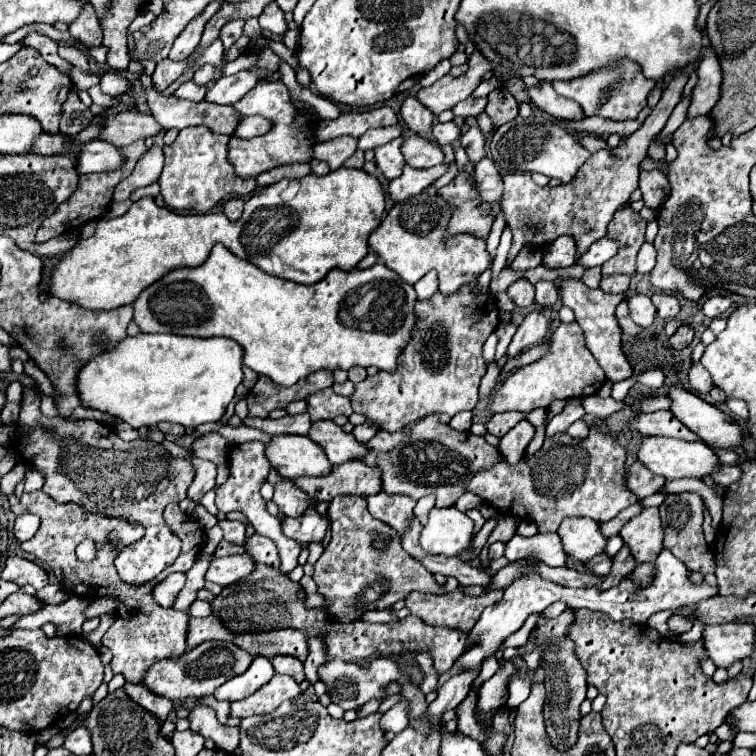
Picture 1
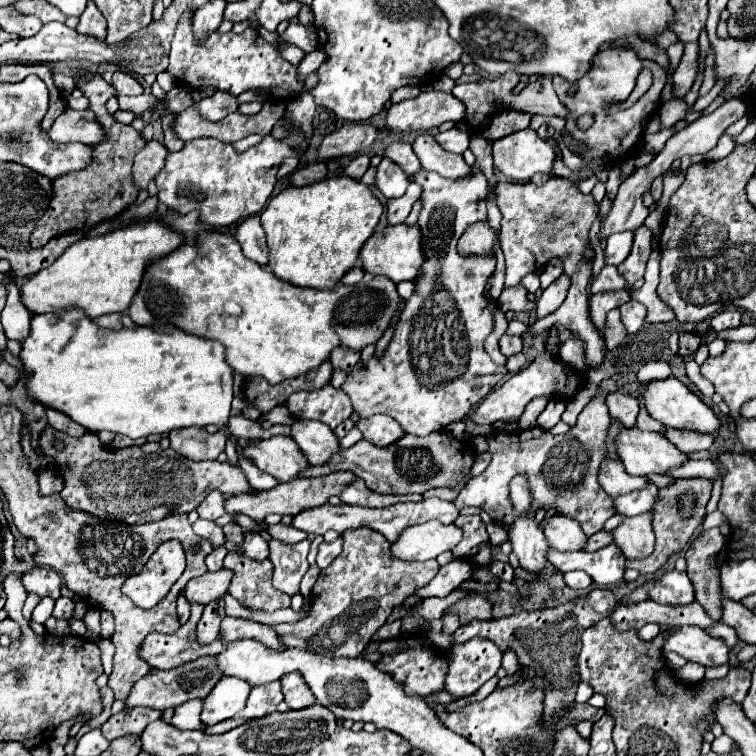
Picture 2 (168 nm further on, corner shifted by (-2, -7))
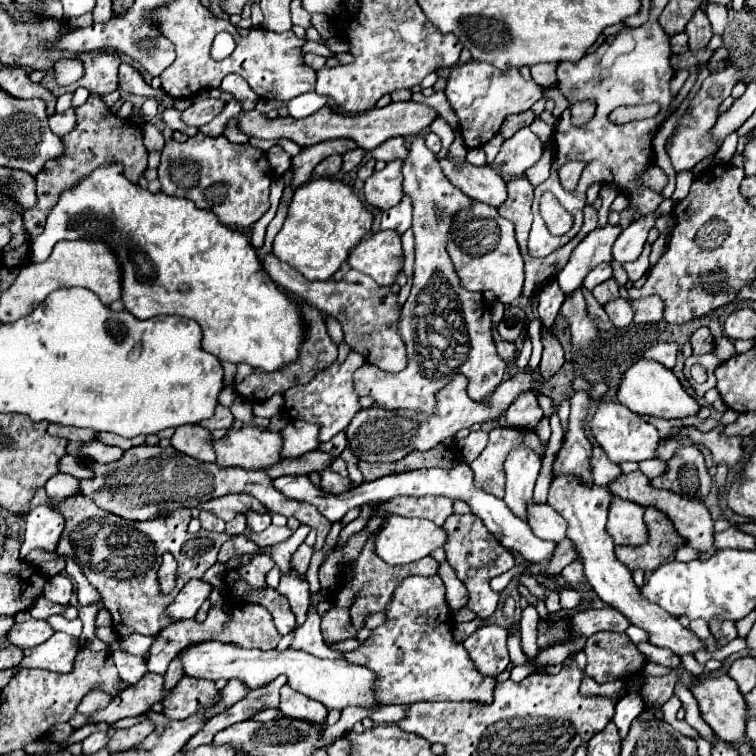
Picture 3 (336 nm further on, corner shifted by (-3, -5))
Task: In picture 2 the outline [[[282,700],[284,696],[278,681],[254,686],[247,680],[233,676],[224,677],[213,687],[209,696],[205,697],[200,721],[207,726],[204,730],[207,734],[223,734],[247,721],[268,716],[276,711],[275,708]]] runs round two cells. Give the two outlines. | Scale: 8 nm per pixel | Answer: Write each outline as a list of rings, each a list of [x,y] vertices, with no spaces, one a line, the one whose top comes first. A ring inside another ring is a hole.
[[[224,677],[202,704],[200,721],[211,727],[242,712],[254,685],[237,677]]]
[[[278,681],[254,686],[242,712],[233,718],[222,721],[204,730],[207,734],[223,734],[253,719],[261,719],[276,711],[279,702],[284,700],[281,684]]]

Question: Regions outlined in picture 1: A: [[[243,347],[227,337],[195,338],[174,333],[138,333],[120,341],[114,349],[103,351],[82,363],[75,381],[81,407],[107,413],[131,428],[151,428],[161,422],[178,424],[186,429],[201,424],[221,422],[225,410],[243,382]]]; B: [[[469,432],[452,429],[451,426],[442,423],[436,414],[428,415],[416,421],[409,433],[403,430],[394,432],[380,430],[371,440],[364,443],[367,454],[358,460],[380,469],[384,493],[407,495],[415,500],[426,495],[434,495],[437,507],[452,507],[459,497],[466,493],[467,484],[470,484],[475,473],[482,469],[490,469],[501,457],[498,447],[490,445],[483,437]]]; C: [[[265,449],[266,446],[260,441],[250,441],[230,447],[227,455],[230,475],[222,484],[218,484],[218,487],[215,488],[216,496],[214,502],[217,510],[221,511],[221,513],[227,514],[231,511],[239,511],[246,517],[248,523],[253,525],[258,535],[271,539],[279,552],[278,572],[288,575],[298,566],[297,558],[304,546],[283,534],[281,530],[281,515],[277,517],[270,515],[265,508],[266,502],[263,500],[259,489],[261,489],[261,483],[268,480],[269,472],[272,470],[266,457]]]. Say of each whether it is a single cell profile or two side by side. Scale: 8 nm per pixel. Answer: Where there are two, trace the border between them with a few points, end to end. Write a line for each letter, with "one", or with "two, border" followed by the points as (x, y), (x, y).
A: one
B: one
C: one

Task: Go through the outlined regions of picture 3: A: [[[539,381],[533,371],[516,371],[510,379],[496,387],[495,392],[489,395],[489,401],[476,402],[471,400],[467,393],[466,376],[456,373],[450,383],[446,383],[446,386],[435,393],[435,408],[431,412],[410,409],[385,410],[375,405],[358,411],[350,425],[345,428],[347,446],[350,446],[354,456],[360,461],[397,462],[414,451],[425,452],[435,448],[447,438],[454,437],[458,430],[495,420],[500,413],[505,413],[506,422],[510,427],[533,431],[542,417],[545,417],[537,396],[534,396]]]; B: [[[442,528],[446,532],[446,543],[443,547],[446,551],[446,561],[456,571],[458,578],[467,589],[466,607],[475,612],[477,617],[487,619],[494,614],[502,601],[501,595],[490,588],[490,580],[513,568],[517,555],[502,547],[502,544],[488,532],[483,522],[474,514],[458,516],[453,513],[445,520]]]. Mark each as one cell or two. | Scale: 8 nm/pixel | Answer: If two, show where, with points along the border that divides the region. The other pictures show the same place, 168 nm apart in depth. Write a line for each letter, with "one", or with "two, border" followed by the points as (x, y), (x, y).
A: two, border (535, 389), (523, 391), (507, 407), (505, 412)
B: one

